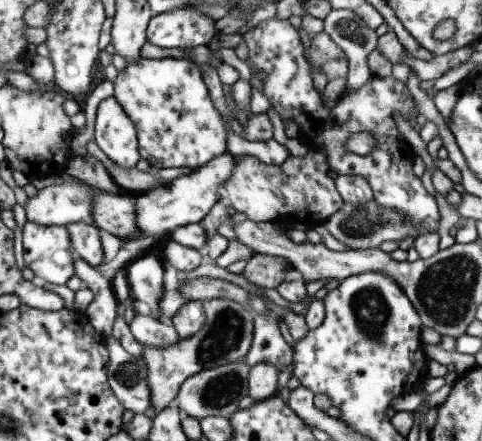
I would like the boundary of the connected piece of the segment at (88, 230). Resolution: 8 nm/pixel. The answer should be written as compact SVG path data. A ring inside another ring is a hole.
M80 222L66 224L64 227L68 231L72 252L91 267L98 266L102 262L103 255L100 238L98 237L98 228Z

